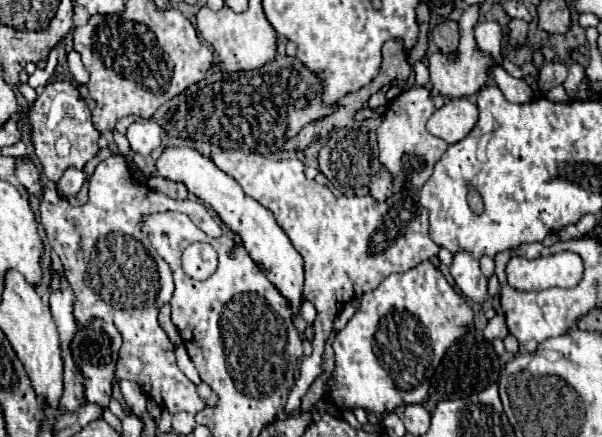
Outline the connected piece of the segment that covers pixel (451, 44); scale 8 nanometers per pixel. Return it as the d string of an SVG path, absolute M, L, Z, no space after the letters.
M444 20L440 26L434 28L432 38L434 38L436 46L438 46L444 54L454 52L454 48L458 48L458 40L460 40L458 24L452 22L452 20Z

